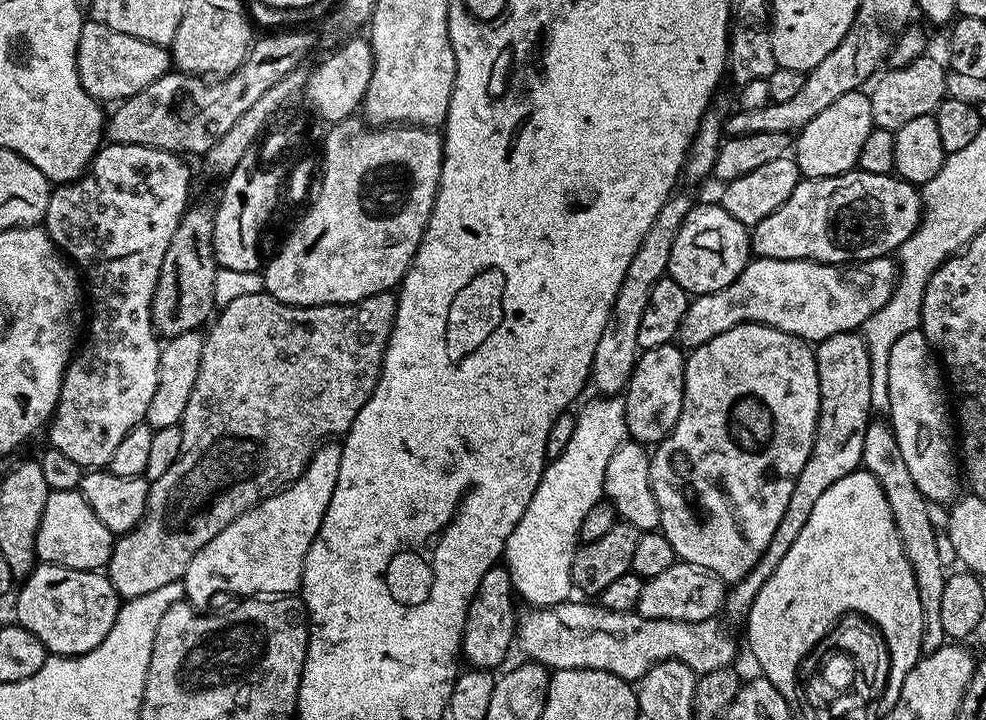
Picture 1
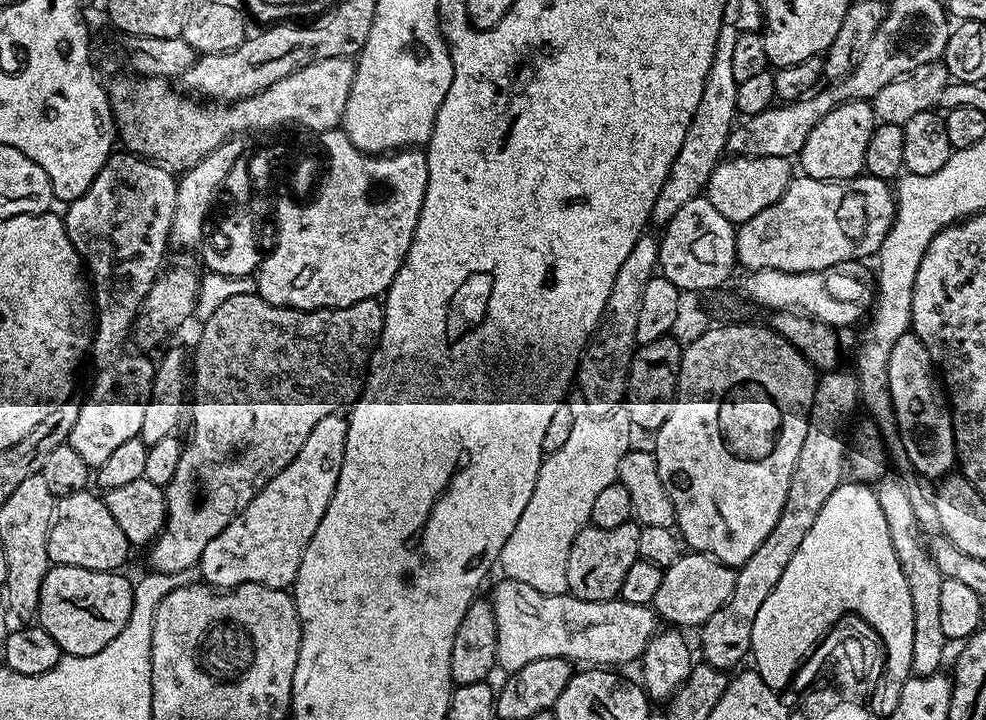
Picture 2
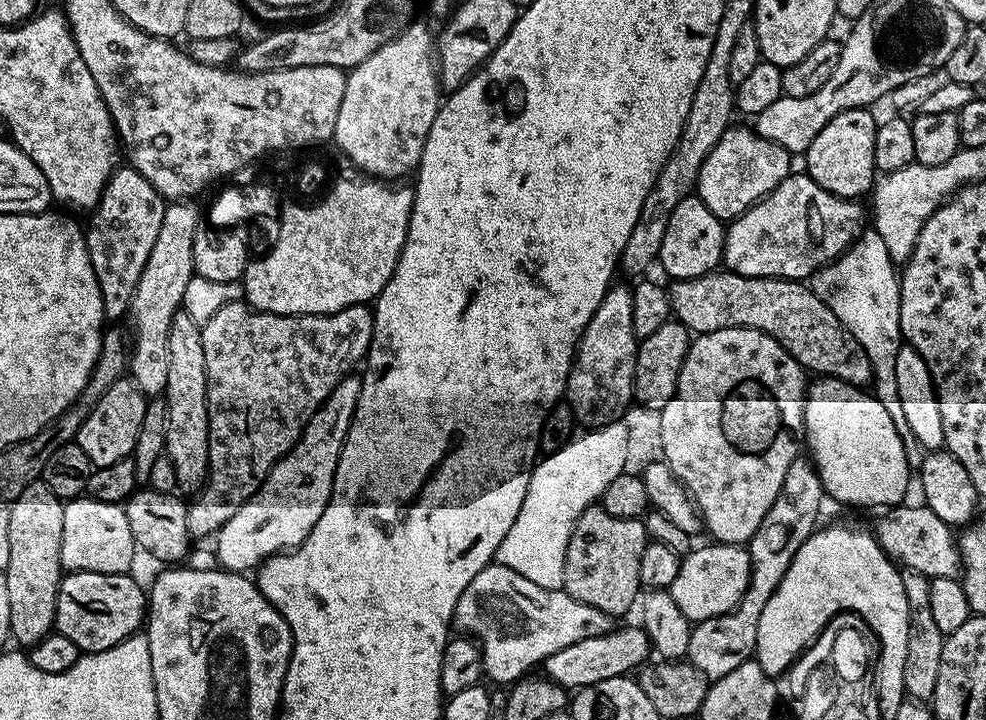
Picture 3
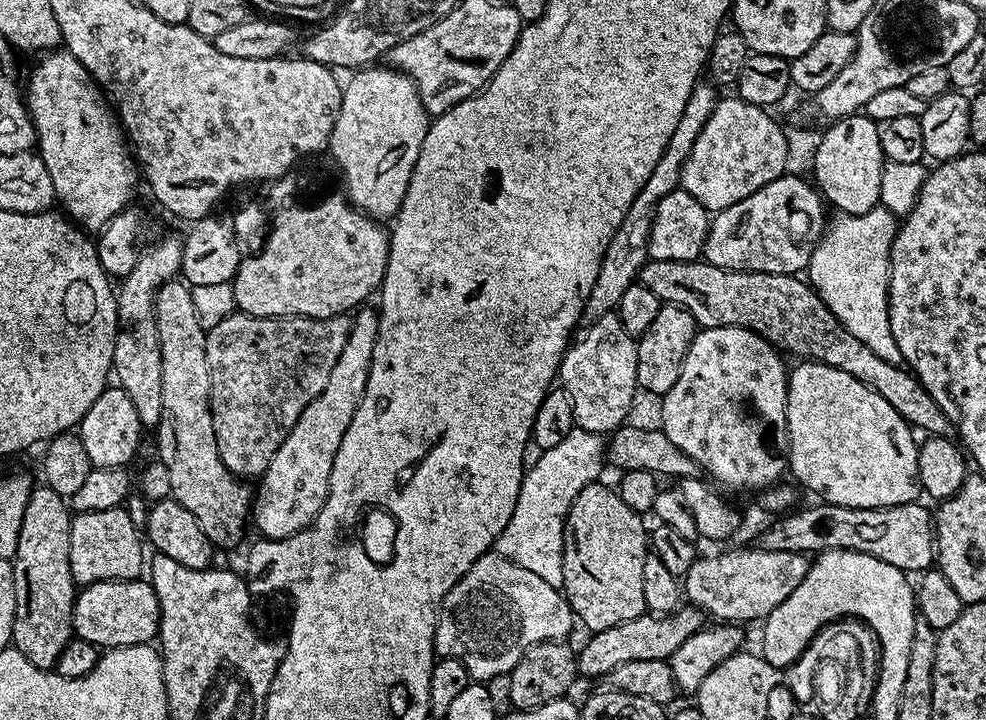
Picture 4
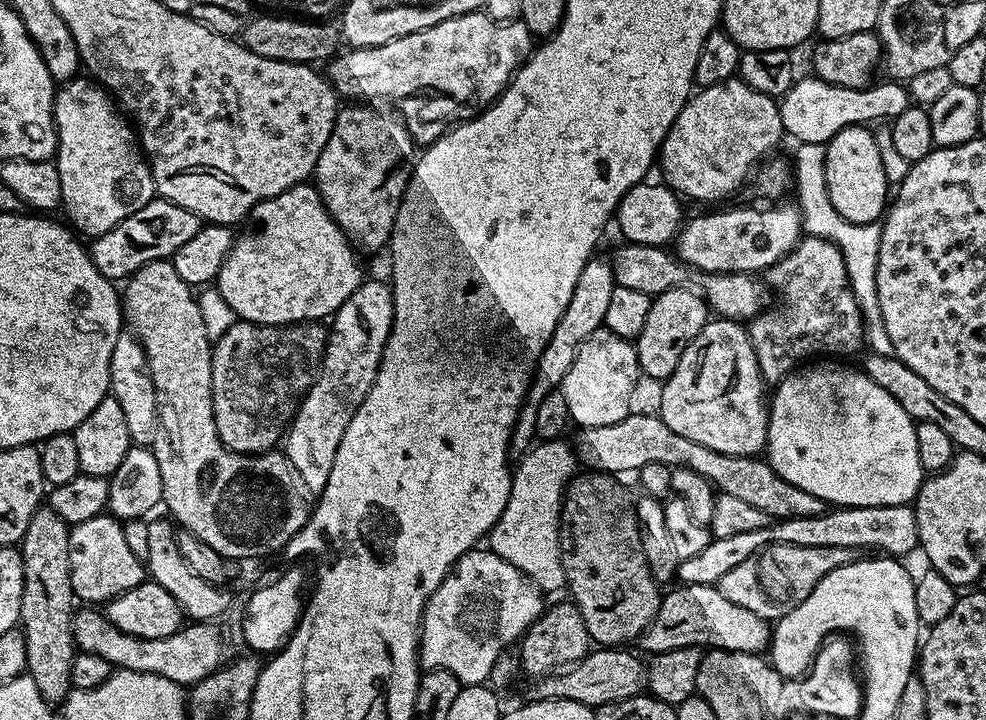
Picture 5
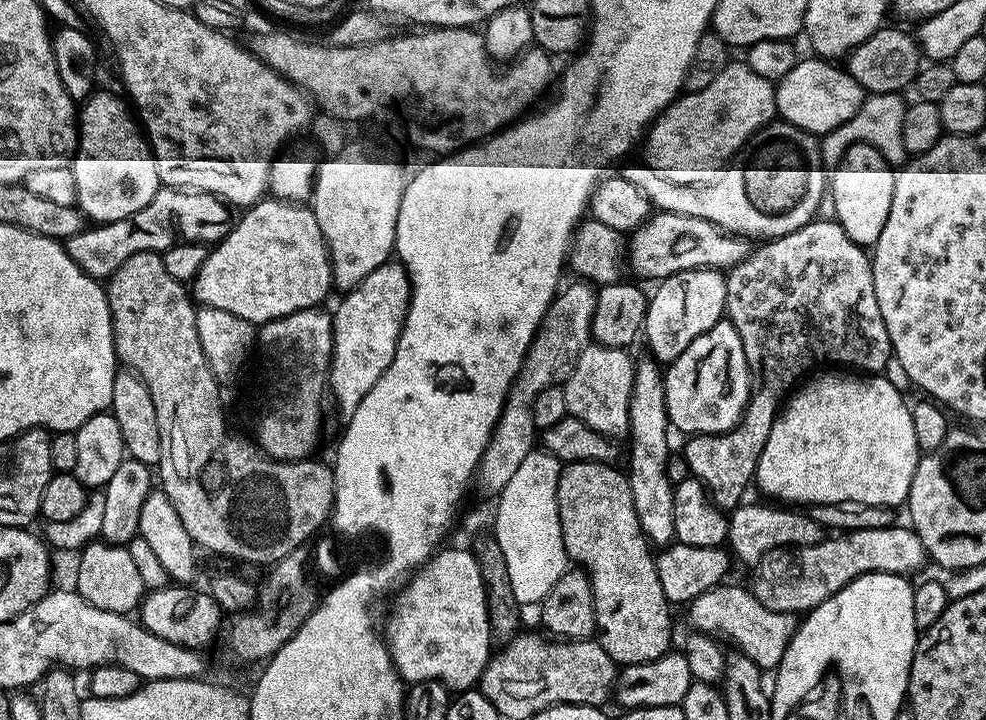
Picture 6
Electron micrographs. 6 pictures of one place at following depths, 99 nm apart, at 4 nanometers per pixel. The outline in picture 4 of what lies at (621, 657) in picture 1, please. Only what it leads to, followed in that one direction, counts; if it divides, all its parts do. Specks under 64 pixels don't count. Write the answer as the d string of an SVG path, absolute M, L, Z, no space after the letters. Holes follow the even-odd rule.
M493 550L478 558L478 562L474 562L474 566L470 566L470 570L462 574L460 581L441 602L434 634L436 655L460 660L473 681L492 682L495 676L507 677L518 658L522 658L522 654L526 654L530 646L543 640L564 640L572 624L574 625L572 608L564 599L560 588L550 586L550 582L530 574L530 570L522 570L522 566L499 556Z

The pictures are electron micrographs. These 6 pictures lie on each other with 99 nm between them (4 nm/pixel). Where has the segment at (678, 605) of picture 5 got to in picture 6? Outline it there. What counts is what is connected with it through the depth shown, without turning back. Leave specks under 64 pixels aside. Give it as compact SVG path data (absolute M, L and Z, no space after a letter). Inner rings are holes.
M728 583L717 584L687 605L687 627L717 638L723 637L725 641L733 640L739 652L750 658L750 662L754 662L761 670L776 669L782 662L782 654L786 652L790 638L796 633L797 617L791 612L770 610L762 606L762 602L758 602L747 587L739 588L736 584Z

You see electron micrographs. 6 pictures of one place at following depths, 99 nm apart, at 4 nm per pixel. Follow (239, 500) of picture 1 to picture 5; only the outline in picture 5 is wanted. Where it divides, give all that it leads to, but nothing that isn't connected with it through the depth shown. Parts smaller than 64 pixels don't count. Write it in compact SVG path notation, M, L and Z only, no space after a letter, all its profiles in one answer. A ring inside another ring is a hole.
M237 319L234 326L230 326L230 330L226 330L226 334L222 334L222 338L215 340L212 346L212 409L214 410L214 426L218 430L218 438L222 438L222 442L226 448L229 448L231 452L242 452L245 456L258 456L261 452L273 451L281 443L282 437L285 435L286 429L292 422L292 417L296 415L298 411L298 405L301 400L304 399L304 394L307 392L312 381L314 379L314 373L319 369L320 360L324 356L324 347L328 341L328 328L320 322L305 322L302 324L251 324L249 320Z

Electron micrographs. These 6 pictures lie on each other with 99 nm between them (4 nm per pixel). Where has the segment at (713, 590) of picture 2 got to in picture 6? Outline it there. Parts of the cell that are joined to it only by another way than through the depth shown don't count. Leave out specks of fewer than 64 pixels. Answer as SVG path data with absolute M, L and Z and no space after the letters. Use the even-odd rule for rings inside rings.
M893 526L891 528L879 528L878 530L854 530L853 532L845 532L843 534L832 534L827 538L820 541L819 544L805 544L803 546L793 546L790 548L775 548L770 550L765 556L759 557L758 563L760 564L756 568L756 573L752 576L752 584L750 583L750 591L753 596L756 596L758 602L762 602L762 606L766 606L770 610L775 612L791 612L793 614L807 614L816 608L825 598L833 596L842 588L846 586L854 578L858 578L862 574L870 574L871 572L898 572L901 574L912 574L915 568L923 566L925 560L926 564L926 553L922 542L918 538L918 534L913 532L911 527L904 526Z

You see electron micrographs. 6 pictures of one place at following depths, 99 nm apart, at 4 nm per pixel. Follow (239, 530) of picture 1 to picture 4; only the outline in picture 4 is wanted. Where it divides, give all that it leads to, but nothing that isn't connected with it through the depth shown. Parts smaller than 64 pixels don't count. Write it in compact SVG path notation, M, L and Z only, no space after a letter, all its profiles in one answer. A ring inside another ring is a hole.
M364 306L351 317L350 334L346 338L346 346L342 346L342 354L338 354L338 362L334 362L334 370L330 370L330 378L326 378L326 387L322 394L302 410L298 422L294 422L294 430L286 434L286 442L278 446L278 454L270 458L270 466L264 471L259 481L258 499L252 505L251 523L261 537L266 540L284 540L301 532L316 519L322 510L324 500L328 496L330 486L330 470L334 470L334 454L338 454L338 446L342 446L342 434L346 434L350 422L354 422L354 410L358 410L358 402L362 402L362 394L366 394L366 382L370 378L370 362L374 358L374 342L378 338L380 314L375 307Z

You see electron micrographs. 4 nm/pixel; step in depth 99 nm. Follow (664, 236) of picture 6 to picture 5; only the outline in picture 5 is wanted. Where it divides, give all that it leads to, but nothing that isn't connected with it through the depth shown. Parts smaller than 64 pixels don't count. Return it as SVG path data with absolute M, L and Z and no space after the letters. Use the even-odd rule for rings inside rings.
M795 203L776 204L773 208L728 208L725 212L708 212L705 216L694 217L693 220L691 217L691 219L685 223L684 227L680 229L680 234L674 241L674 252L683 263L688 265L689 269L696 271L697 268L697 270L700 271L700 274L715 274L717 272L746 272L749 274L760 274L771 268L772 265L777 264L778 261L780 261L780 259L800 241L800 239L802 239L801 216L800 210Z

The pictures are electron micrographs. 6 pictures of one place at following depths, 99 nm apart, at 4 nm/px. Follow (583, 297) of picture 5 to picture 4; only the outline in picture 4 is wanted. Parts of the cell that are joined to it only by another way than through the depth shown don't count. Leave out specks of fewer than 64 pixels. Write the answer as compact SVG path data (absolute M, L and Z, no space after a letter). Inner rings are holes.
M698 82L694 86L694 90L690 94L690 102L686 102L686 110L682 110L682 118L678 118L678 126L674 129L670 142L666 142L666 150L662 154L662 158L658 158L654 170L650 170L650 178L646 178L642 190L634 198L630 210L624 215L622 226L618 226L614 238L610 238L610 246L606 250L604 261L598 270L598 278L594 278L594 290L590 290L584 303L583 319L585 321L591 322L602 318L602 314L615 312L618 302L622 302L622 294L630 285L637 283L640 267L649 260L648 235L652 229L656 204L666 194L670 194L674 189L680 187L682 166L686 162L690 150L694 148L698 134L702 134L702 126L706 126L706 118L710 118L716 105L718 93L715 91L717 92L717 89L708 82Z

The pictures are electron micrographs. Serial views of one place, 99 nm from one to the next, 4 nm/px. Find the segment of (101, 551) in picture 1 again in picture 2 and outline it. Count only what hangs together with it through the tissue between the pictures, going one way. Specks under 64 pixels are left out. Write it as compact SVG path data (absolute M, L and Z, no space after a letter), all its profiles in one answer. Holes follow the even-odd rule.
M85 490L57 499L46 542L48 558L53 565L78 566L82 570L99 572L120 572L123 569L130 551L128 539L122 534L118 522L114 522L110 510L106 510L104 499L95 494L95 491Z

